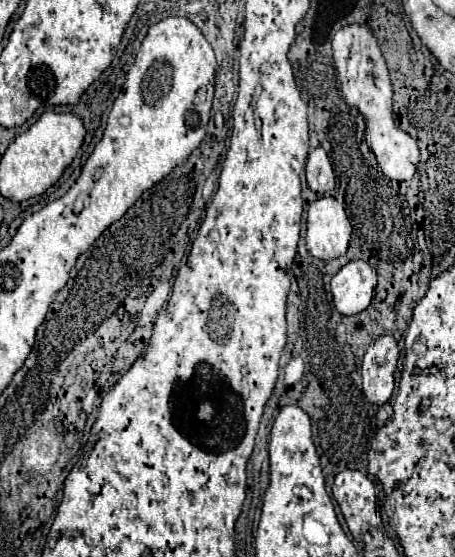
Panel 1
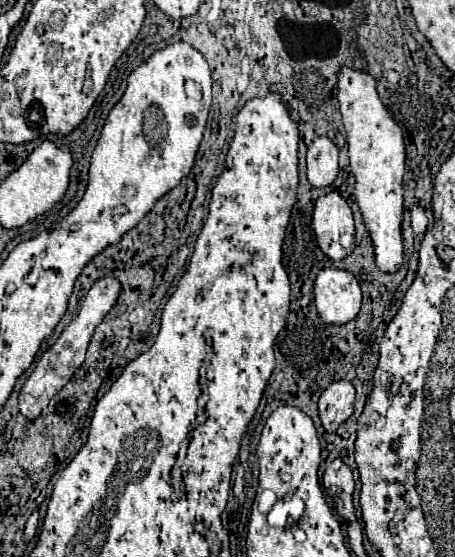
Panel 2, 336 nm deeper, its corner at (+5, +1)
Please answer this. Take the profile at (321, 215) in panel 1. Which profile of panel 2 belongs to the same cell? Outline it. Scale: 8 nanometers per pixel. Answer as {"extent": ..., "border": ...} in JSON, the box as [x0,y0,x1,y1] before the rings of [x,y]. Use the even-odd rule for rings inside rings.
{"extent":[312,192,354,260],"border":[[[330,192],[320,196],[312,214],[312,228],[318,246],[330,260],[342,260],[354,250],[354,218],[348,202]]]}

